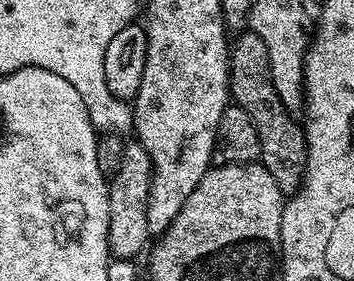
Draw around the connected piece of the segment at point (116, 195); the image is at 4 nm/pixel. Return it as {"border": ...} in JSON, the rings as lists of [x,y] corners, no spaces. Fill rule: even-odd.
{"border":[[[131,140],[124,145],[121,156],[121,166],[117,168],[115,174],[110,175],[109,189],[109,240],[107,246],[111,250],[112,259],[130,258],[138,259],[138,254],[148,249],[149,239],[152,237],[147,223],[147,194],[151,190],[151,161],[149,152],[137,140]]]}

